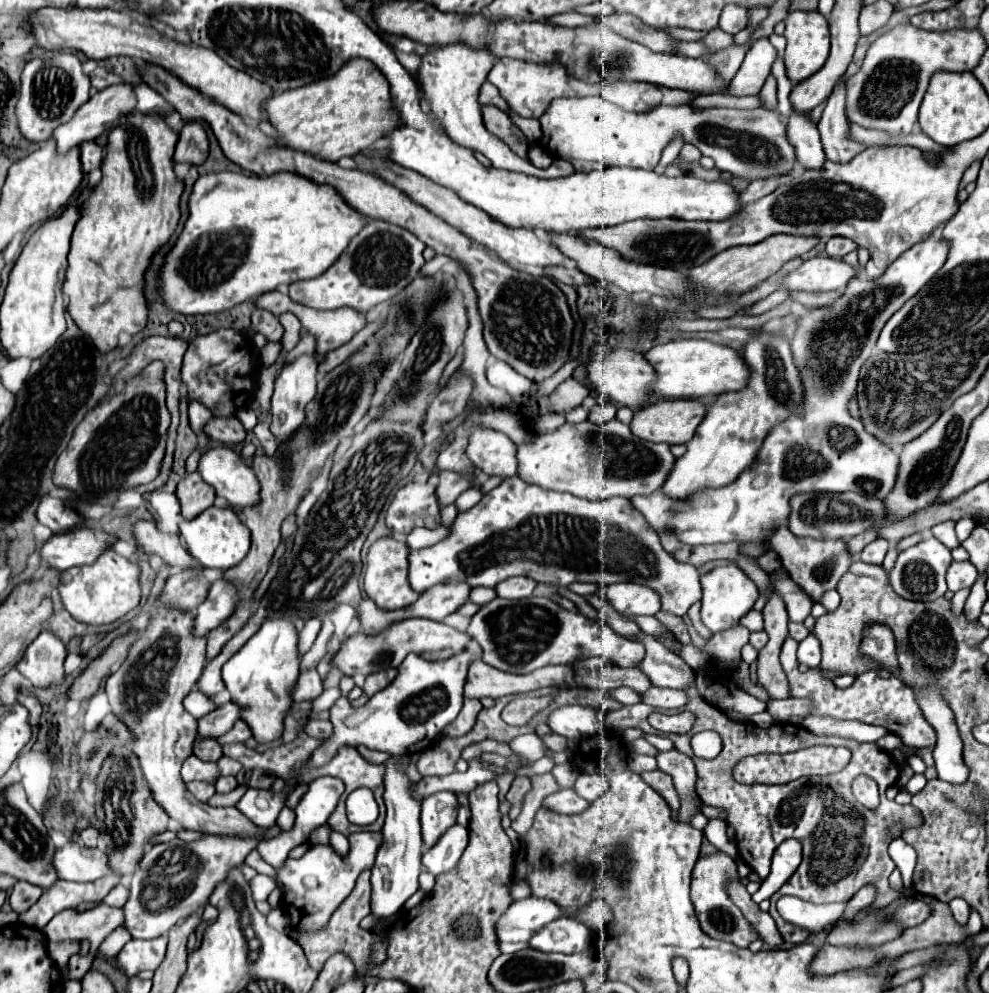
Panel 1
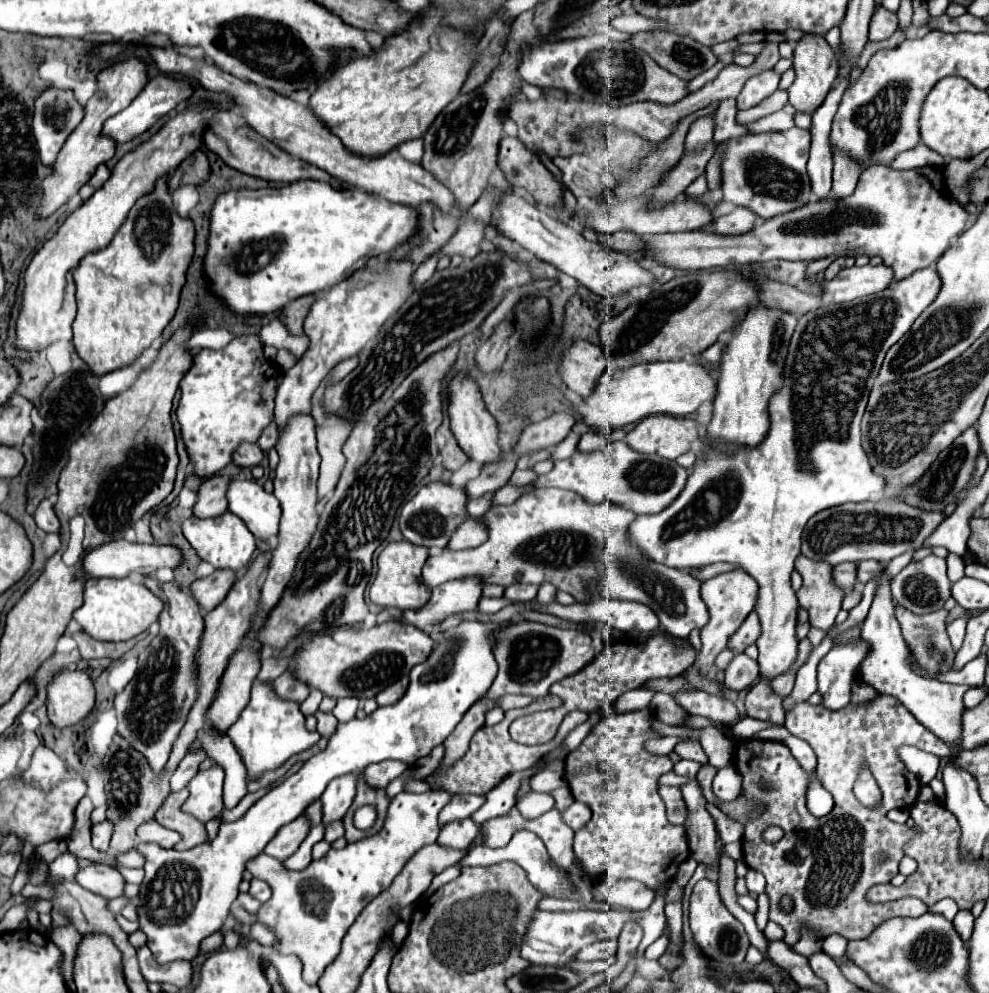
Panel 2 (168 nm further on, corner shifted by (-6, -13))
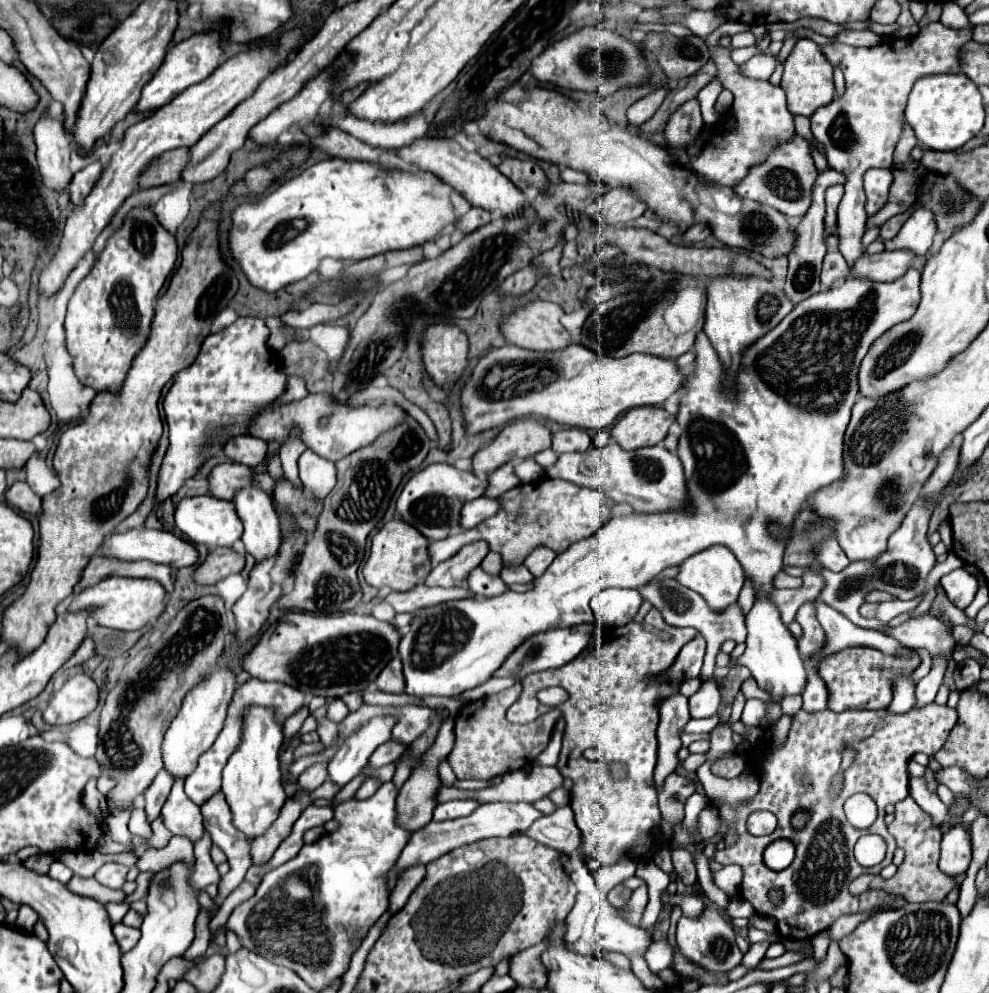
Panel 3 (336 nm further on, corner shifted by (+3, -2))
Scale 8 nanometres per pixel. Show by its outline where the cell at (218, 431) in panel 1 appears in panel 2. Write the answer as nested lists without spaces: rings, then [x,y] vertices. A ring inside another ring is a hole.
[[[240,443],[232,455],[232,461],[240,467],[254,467],[262,461],[262,449],[256,443]]]

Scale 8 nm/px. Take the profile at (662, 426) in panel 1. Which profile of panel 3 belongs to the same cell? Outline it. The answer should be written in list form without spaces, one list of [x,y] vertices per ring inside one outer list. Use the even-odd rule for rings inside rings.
[[[645,406],[629,410],[611,430],[611,438],[625,450],[655,446],[667,436],[675,416],[661,406]]]

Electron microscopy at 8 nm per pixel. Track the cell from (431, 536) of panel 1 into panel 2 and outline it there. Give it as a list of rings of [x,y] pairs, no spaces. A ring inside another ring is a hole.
[[[468,519],[464,521],[458,531],[450,537],[448,549],[452,551],[460,551],[460,549],[472,549],[478,547],[486,541],[486,529],[480,523],[480,519]]]

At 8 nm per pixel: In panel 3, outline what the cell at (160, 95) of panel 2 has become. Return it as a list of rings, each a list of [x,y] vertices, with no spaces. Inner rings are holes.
[[[213,30],[205,32],[205,34],[195,34],[195,36],[179,42],[177,46],[169,48],[169,52],[165,56],[165,62],[155,72],[151,82],[143,88],[141,100],[135,108],[143,112],[143,110],[157,110],[157,108],[165,106],[169,100],[173,100],[177,94],[181,94],[191,84],[197,84],[197,82],[205,80],[221,64],[221,56],[223,56],[221,34],[213,32]]]

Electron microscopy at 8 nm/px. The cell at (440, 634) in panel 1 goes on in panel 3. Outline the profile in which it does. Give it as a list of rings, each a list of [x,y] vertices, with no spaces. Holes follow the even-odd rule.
[[[287,612],[279,618],[273,634],[261,636],[259,642],[241,660],[251,678],[283,682],[323,698],[341,698],[369,686],[379,672],[397,656],[397,630],[373,616],[353,612],[315,616],[309,612]]]

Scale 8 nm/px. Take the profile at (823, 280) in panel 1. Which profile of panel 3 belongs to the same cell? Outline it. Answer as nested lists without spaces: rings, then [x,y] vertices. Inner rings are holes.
[[[895,250],[895,252],[881,252],[881,254],[863,254],[853,272],[857,278],[869,278],[877,282],[893,282],[903,276],[909,268],[925,266],[927,256],[917,256],[909,250]]]

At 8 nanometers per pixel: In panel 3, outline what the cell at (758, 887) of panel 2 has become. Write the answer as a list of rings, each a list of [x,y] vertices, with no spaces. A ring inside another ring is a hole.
[[[723,866],[719,872],[713,872],[713,882],[715,882],[729,898],[733,898],[733,896],[739,892],[741,868],[739,868],[739,866]]]

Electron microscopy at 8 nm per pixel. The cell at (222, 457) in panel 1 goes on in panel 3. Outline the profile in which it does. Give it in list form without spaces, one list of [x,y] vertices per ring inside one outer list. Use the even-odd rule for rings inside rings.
[[[247,486],[235,496],[235,506],[245,524],[241,540],[245,550],[255,558],[255,564],[275,558],[281,546],[281,530],[269,496],[257,486]]]

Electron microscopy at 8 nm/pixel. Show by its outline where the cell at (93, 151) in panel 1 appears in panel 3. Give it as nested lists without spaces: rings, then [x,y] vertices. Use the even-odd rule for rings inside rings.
[[[91,162],[87,168],[83,168],[81,172],[77,172],[69,184],[69,192],[71,192],[71,202],[75,206],[81,206],[85,202],[85,198],[89,196],[89,192],[93,190],[95,182],[101,178],[103,166],[101,162]]]

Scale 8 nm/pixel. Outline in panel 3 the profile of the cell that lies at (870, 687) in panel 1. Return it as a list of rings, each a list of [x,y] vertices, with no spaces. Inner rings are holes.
[[[935,702],[919,710],[909,710],[901,716],[887,710],[845,710],[839,714],[831,710],[823,710],[817,714],[799,710],[793,718],[787,742],[781,748],[769,746],[761,754],[755,754],[755,750],[751,750],[751,760],[757,764],[761,760],[761,788],[749,802],[735,806],[737,838],[729,848],[715,852],[715,860],[723,866],[737,864],[743,868],[743,880],[739,886],[741,898],[745,898],[759,916],[773,918],[777,922],[777,934],[783,940],[811,940],[817,932],[827,930],[843,914],[871,912],[887,902],[895,902],[897,908],[903,906],[905,900],[901,896],[893,896],[883,890],[870,890],[854,896],[849,893],[847,886],[853,878],[891,864],[895,840],[887,832],[887,826],[883,822],[885,806],[901,802],[909,796],[907,762],[917,752],[925,752],[929,756],[935,754],[945,744],[955,722],[957,710],[939,706]],[[845,748],[855,750],[855,760],[845,770],[845,790],[839,794],[839,798],[831,798],[827,794],[827,786],[831,776],[837,774],[841,766],[841,752]],[[857,792],[869,794],[879,810],[879,816],[869,826],[869,830],[853,828],[843,814],[843,802]],[[799,808],[807,812],[811,812],[813,808],[811,820],[803,830],[795,830],[789,822]],[[755,810],[769,810],[777,816],[779,824],[773,834],[757,838],[747,832],[745,820]],[[863,834],[879,834],[885,838],[887,856],[883,864],[873,868],[863,868],[861,864],[857,864],[853,846]],[[779,838],[787,838],[793,842],[795,860],[789,868],[773,872],[763,862],[763,850]],[[773,888],[783,890],[783,902],[773,904],[769,900],[769,892]]]

